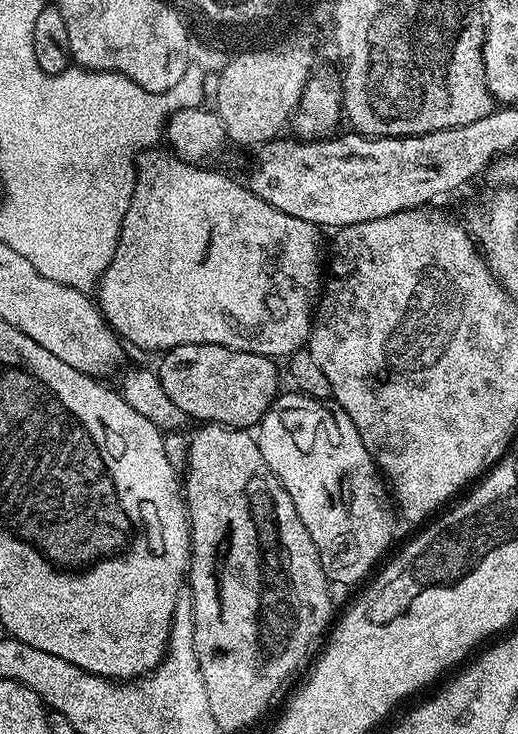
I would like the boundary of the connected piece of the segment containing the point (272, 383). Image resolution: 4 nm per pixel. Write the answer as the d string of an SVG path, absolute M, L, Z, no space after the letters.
M183 344L177 348L169 348L163 353L161 360L164 361L158 367L158 375L162 390L166 390L170 402L174 402L174 406L178 406L185 417L192 419L193 416L196 422L225 424L227 428L241 430L255 429L281 391L280 376L276 373L277 361L270 356L250 354L217 344Z

